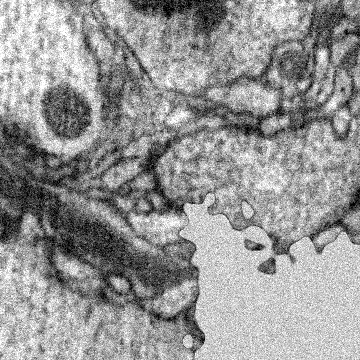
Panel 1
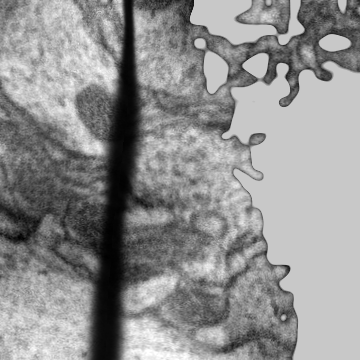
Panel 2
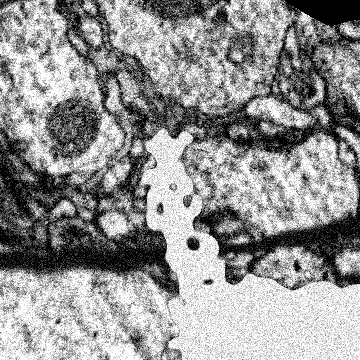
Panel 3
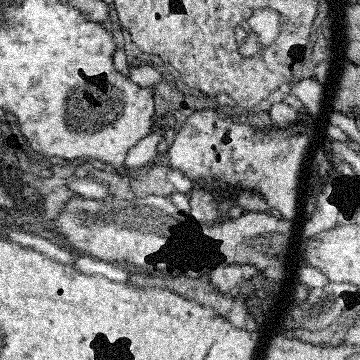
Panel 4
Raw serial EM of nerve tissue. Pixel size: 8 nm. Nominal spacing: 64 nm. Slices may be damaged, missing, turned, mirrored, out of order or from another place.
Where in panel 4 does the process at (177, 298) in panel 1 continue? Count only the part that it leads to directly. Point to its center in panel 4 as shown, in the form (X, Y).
(226, 278)

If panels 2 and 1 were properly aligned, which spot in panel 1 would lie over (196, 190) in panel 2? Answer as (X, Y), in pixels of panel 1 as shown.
(225, 192)

